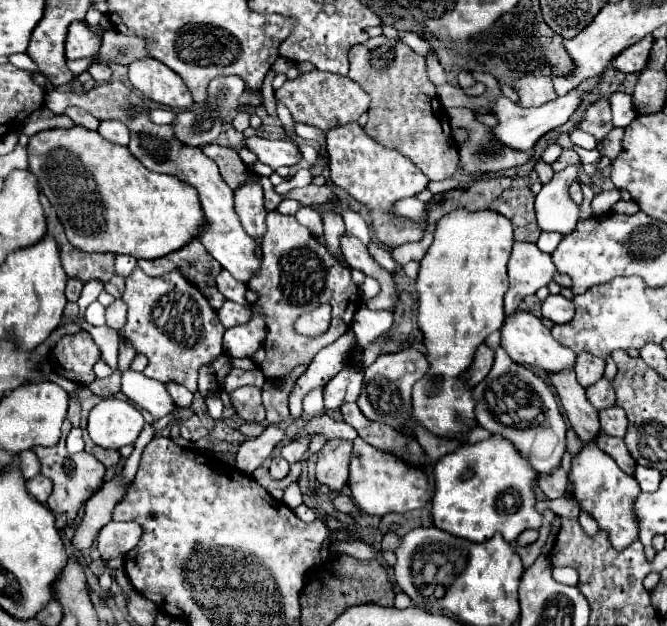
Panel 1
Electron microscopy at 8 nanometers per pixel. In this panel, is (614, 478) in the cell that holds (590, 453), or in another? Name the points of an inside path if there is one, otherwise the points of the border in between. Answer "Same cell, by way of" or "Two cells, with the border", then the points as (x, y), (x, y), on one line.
Same cell, by way of (603, 466)

